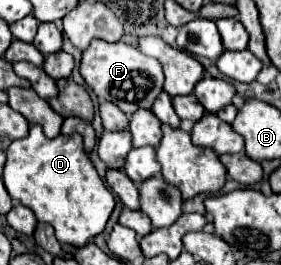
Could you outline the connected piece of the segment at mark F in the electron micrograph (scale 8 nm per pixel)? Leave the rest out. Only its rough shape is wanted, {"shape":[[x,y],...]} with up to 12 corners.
{"shape":[[94,39],[80,75],[128,117],[162,93],[158,59]]}

